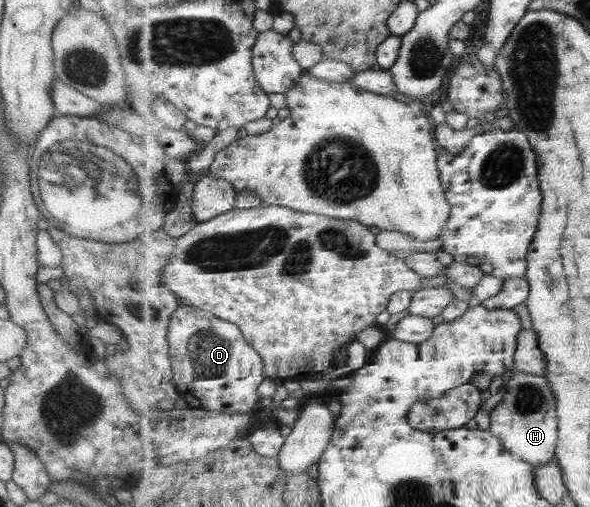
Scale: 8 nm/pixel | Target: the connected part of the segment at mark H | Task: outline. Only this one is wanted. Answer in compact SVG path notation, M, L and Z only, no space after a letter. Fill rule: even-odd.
M513 372L504 386L503 398L490 413L489 430L502 439L505 447L535 467L555 458L559 439L556 395L546 377L534 373Z

